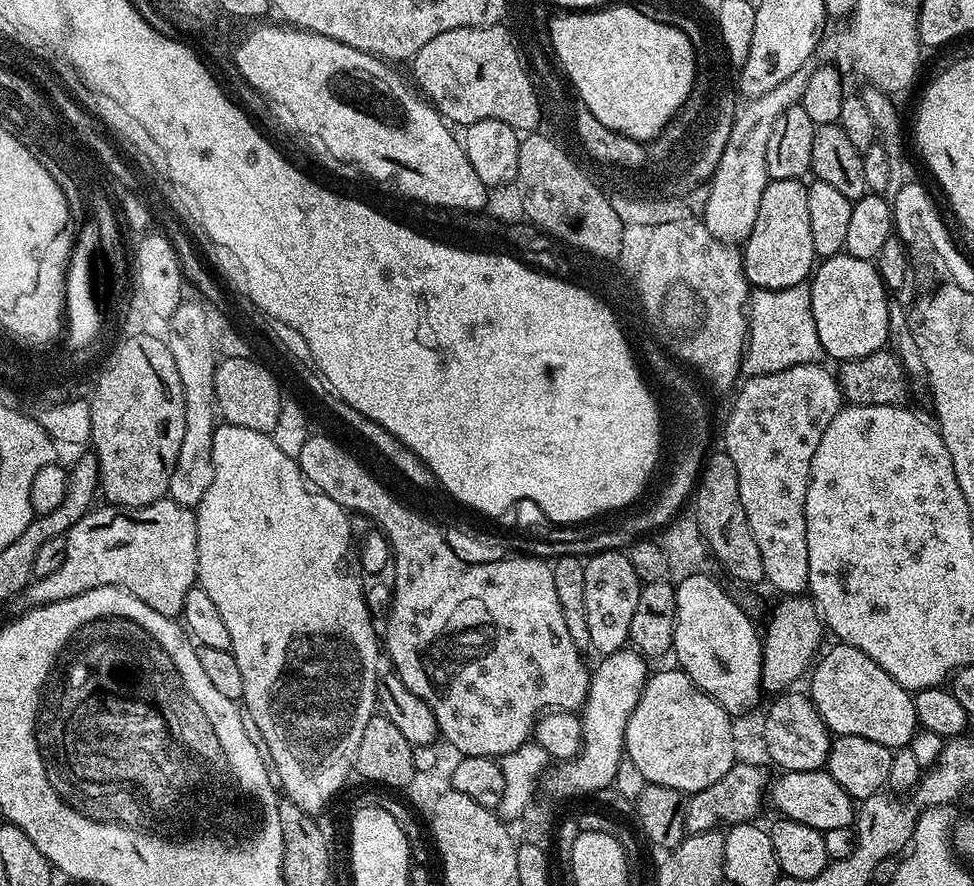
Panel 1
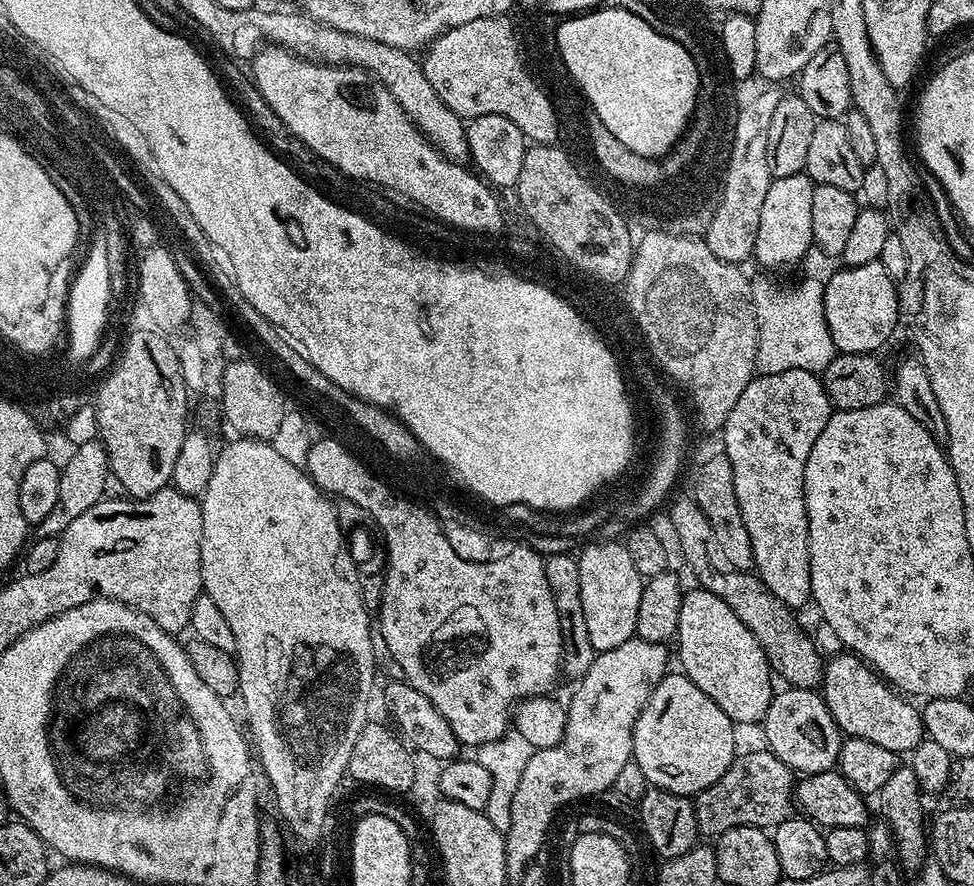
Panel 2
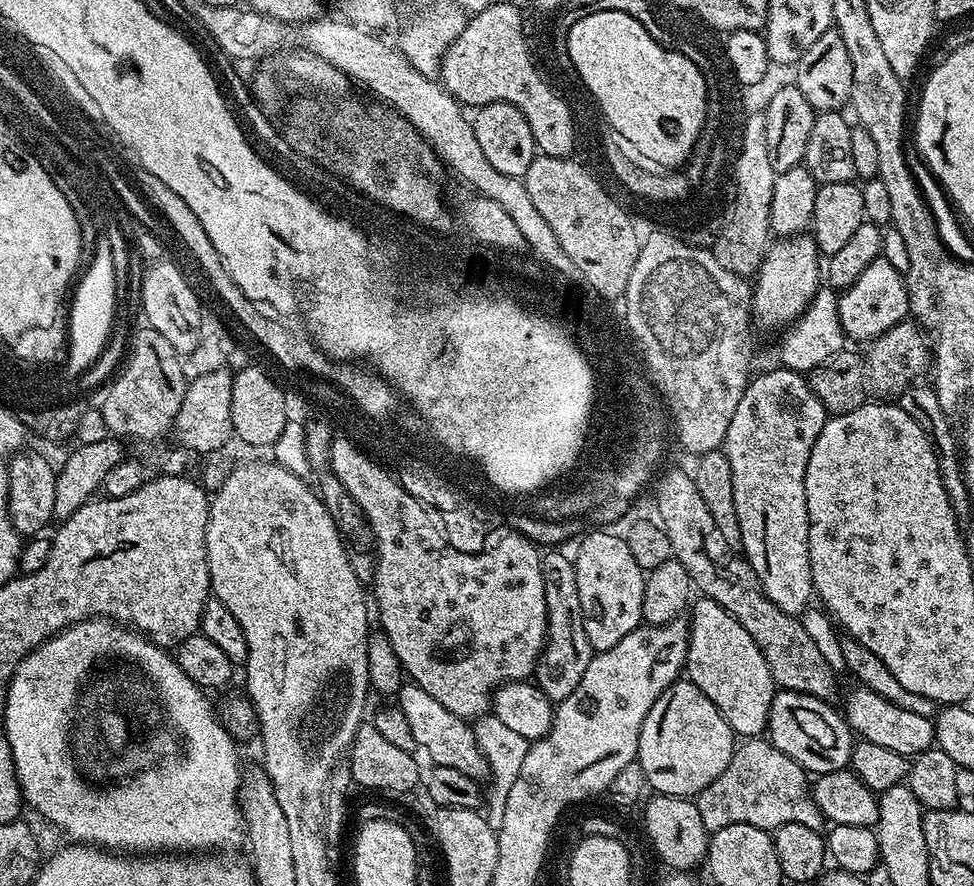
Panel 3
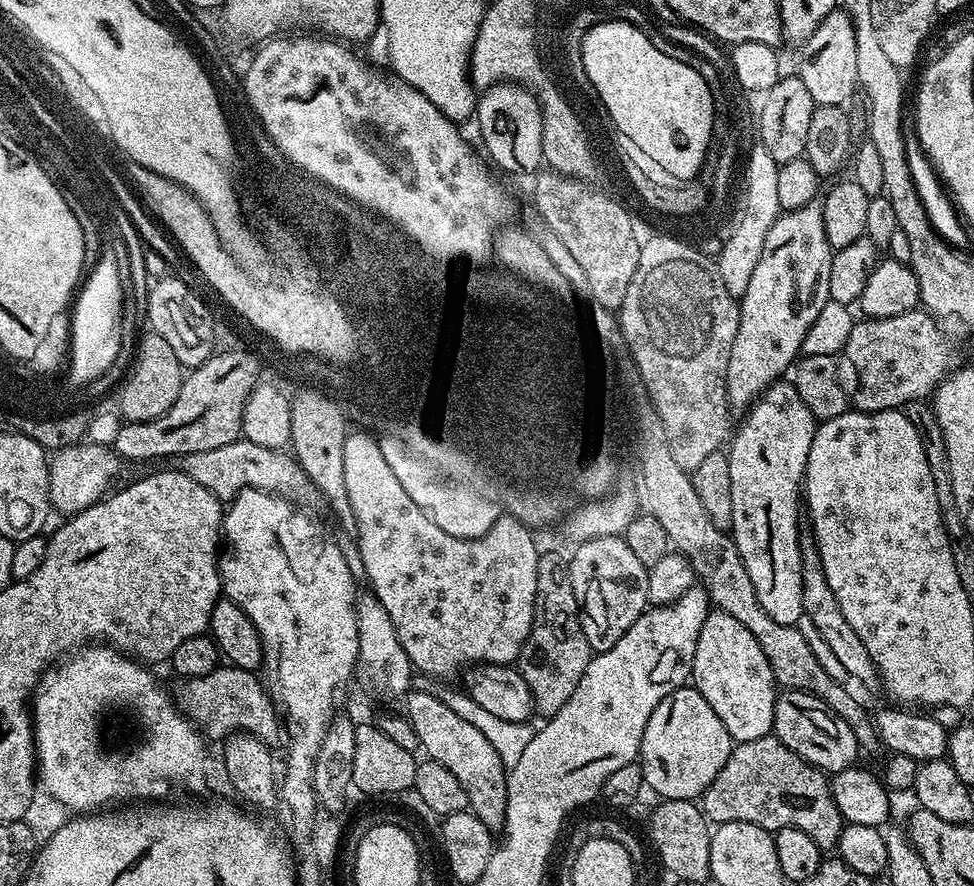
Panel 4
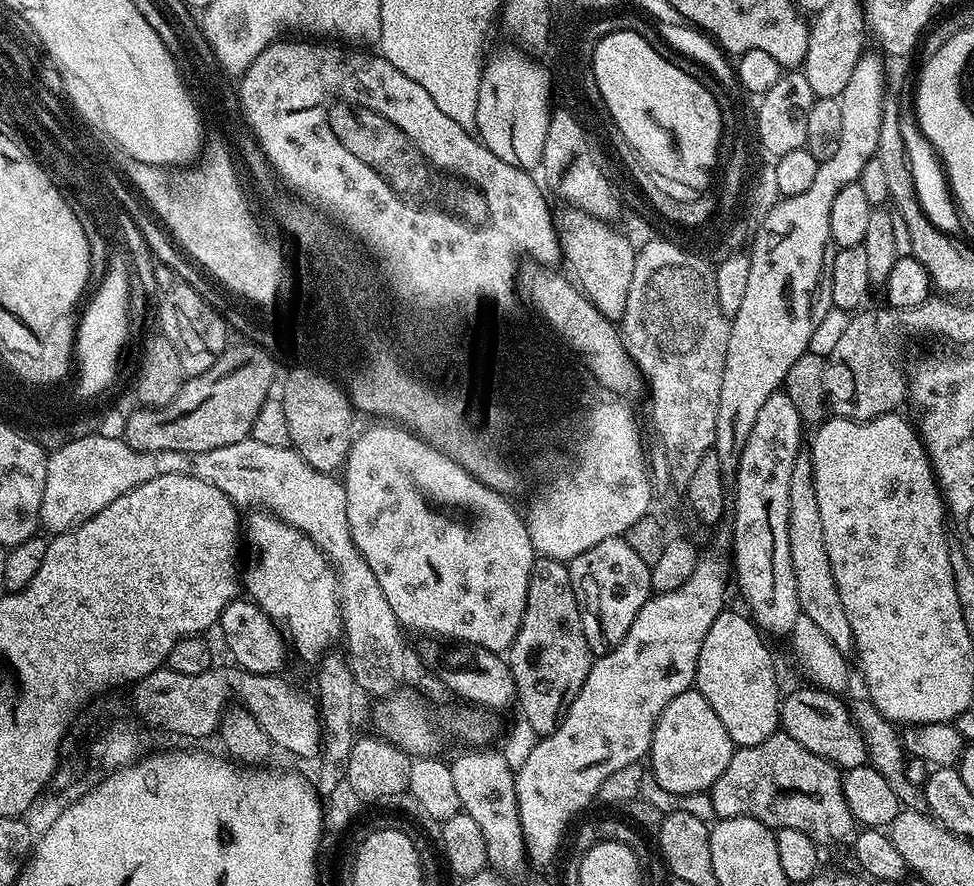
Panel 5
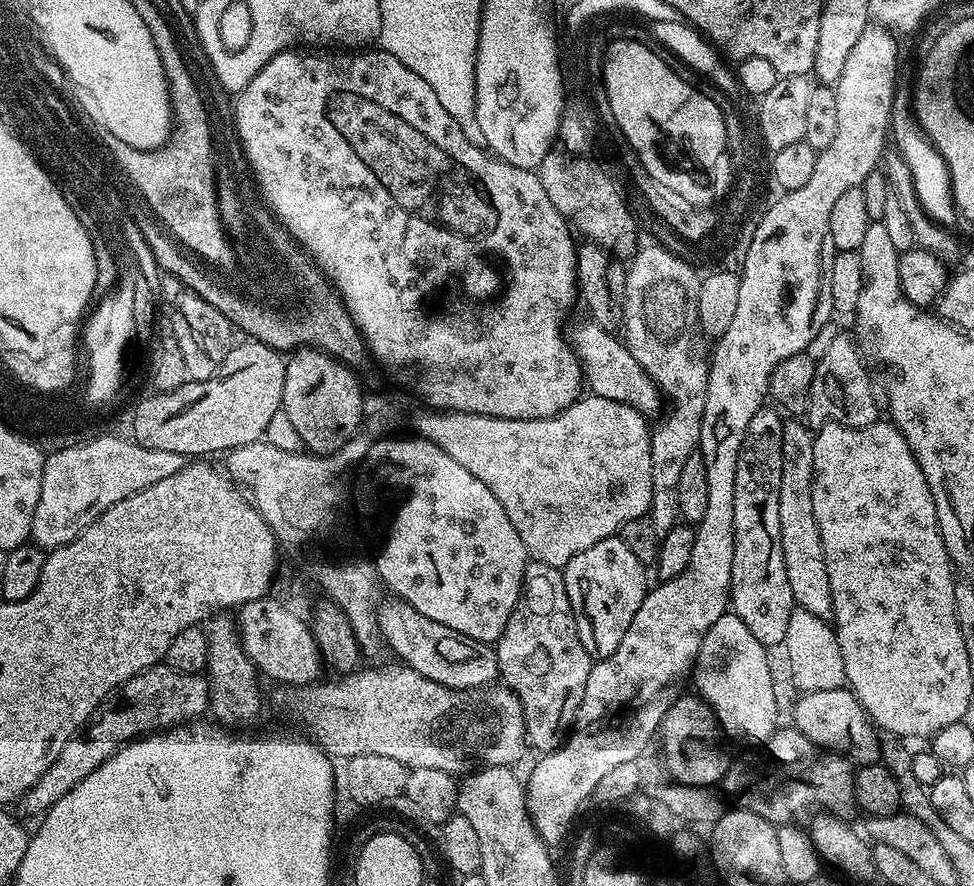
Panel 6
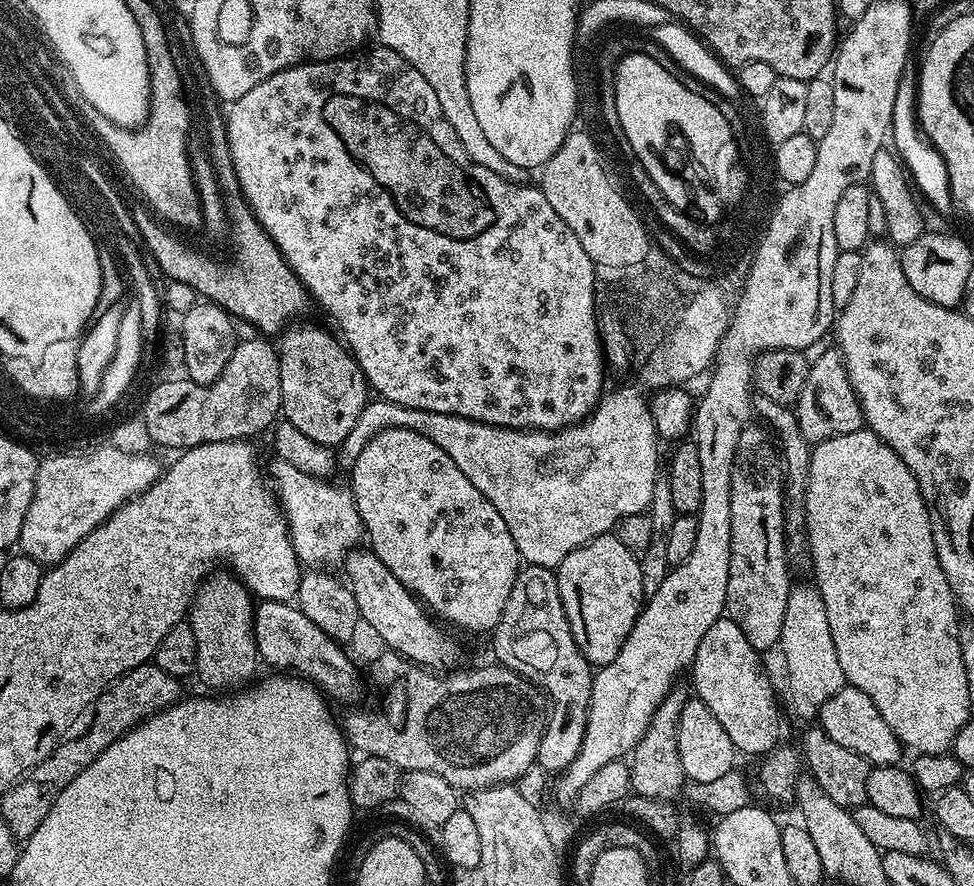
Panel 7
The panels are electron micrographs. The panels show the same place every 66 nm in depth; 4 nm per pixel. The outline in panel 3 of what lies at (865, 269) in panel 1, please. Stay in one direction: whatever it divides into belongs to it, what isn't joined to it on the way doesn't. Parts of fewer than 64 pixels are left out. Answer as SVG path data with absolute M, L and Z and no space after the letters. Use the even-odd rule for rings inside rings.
M881 254L862 270L858 282L843 289L839 293L838 318L841 319L842 330L849 341L864 340L871 342L886 330L905 323L909 319L908 286L905 273L894 270L890 262Z

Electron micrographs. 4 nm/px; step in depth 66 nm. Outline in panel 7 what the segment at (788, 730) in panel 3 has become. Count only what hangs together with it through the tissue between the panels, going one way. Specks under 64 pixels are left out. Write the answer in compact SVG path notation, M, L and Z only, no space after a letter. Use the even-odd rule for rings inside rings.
M851 686L838 689L827 700L818 713L818 727L824 731L838 746L846 746L846 750L854 750L862 759L872 766L896 766L901 763L900 755L906 752L899 738L886 726L886 718L878 714L878 706L862 694L862 690Z

